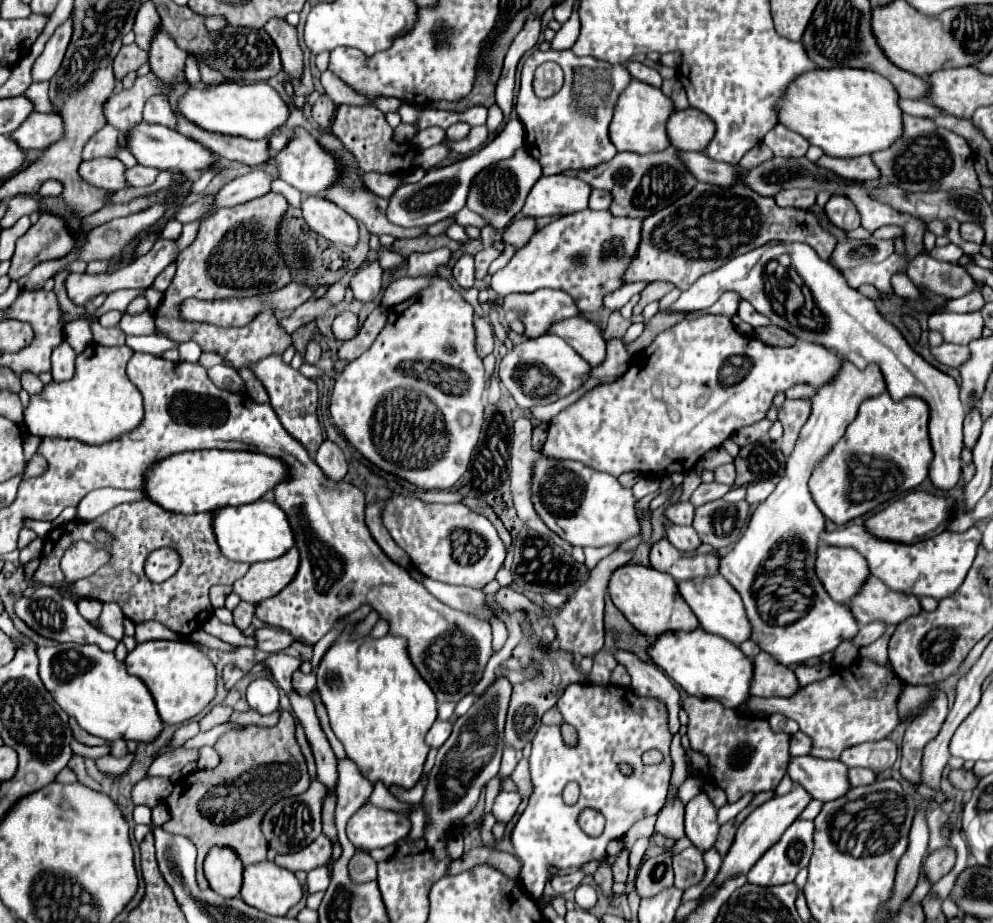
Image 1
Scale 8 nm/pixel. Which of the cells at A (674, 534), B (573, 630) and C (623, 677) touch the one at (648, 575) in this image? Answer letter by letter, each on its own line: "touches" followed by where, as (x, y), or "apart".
A: apart
B: touches (612, 572)
C: apart

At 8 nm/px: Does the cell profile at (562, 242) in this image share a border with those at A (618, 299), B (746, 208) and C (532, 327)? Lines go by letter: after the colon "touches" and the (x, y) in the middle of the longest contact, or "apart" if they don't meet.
A: touches (609, 292)
B: touches (634, 253)
C: touches (549, 288)

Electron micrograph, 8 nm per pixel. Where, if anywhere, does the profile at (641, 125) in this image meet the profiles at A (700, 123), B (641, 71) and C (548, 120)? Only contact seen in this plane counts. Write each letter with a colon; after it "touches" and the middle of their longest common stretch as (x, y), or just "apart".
A: touches (666, 129)
B: touches (646, 83)
C: touches (612, 115)

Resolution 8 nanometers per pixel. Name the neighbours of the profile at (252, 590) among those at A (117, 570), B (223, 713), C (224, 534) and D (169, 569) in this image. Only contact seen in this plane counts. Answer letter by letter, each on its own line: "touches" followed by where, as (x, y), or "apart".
A: touches (242, 575)
B: apart
C: touches (273, 559)
D: apart

